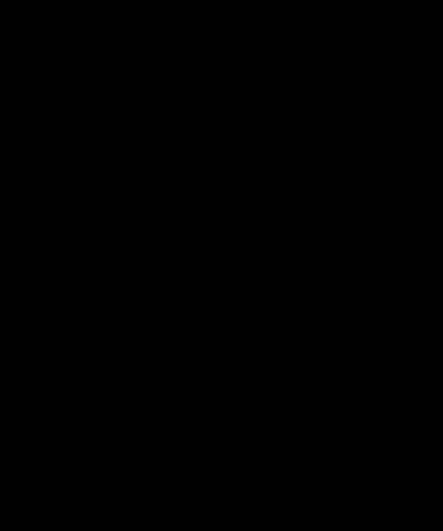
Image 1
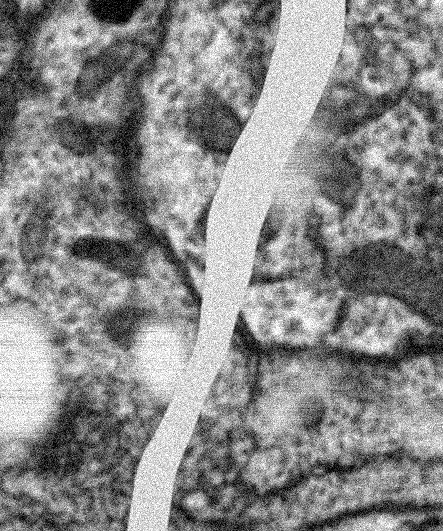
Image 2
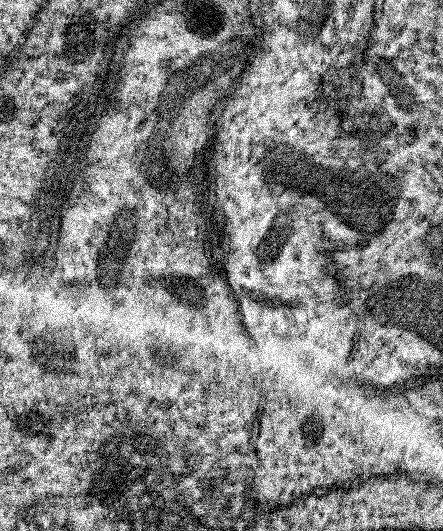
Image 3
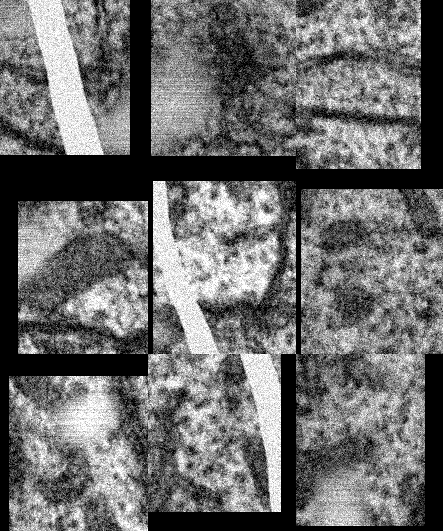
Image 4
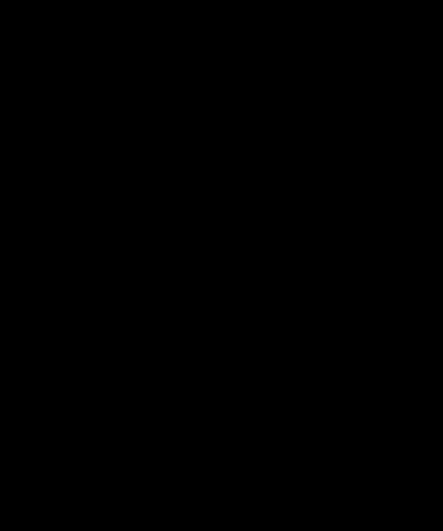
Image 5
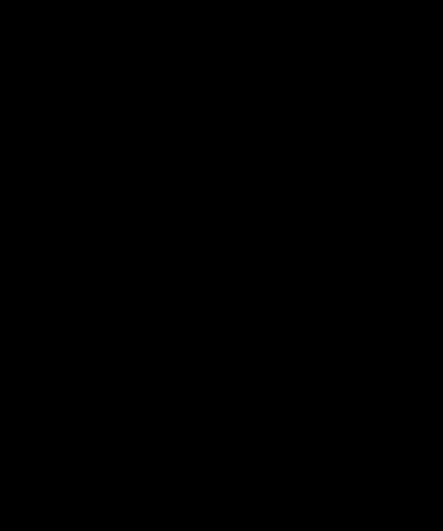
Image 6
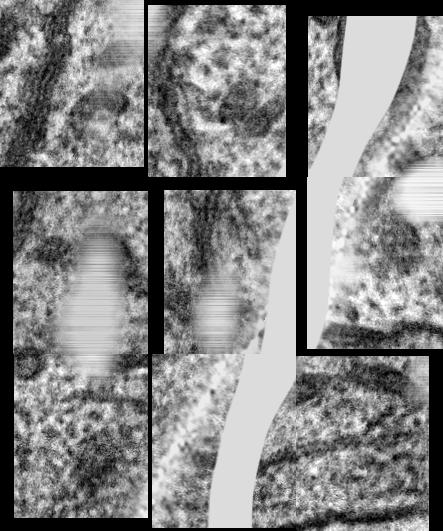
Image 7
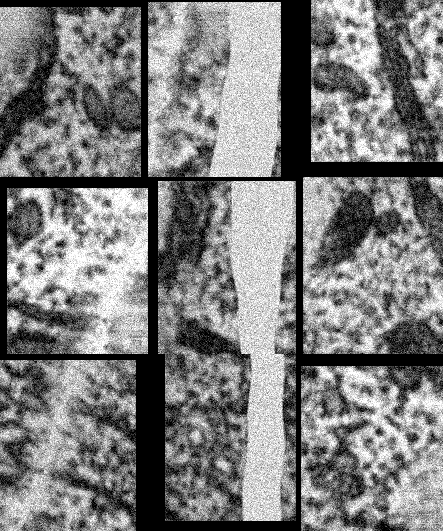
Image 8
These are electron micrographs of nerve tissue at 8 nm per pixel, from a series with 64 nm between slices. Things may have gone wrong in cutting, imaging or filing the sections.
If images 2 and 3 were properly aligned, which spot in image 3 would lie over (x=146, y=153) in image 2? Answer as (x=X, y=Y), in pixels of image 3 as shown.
(x=214, y=187)

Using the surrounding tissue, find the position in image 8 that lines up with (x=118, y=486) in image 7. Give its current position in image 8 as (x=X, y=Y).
(x=306, y=506)

